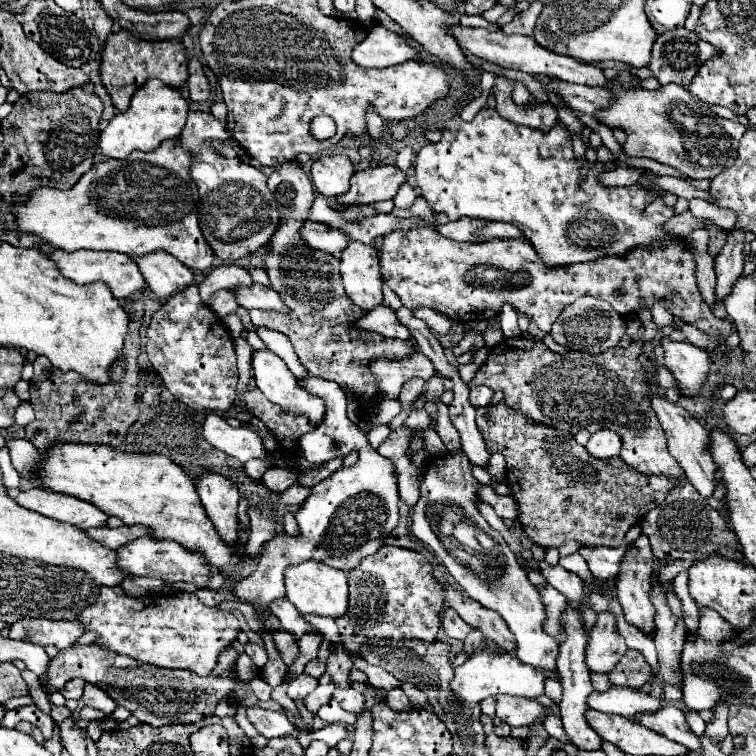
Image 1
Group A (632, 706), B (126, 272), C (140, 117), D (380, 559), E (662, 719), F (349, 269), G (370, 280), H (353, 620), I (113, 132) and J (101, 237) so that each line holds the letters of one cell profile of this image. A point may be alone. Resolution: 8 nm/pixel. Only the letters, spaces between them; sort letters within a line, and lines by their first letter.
A
B
C I
D H
E
F G
J

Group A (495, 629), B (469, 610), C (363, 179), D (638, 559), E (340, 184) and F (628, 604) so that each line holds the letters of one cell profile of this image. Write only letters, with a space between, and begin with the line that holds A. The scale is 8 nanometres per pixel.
A B
C
D F
E

